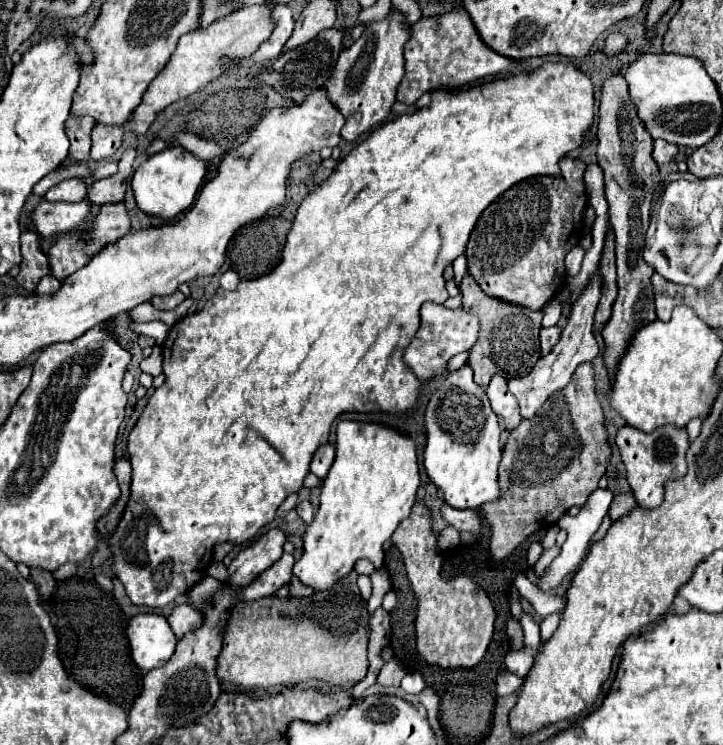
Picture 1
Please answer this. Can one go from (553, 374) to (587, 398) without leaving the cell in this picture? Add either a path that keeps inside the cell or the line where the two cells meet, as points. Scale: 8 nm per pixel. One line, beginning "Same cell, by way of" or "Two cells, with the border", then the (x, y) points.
Two cells, with the border (524, 420), (533, 418), (535, 413), (539, 411), (553, 393), (563, 389), (569, 383), (572, 374), (580, 364), (591, 362)

